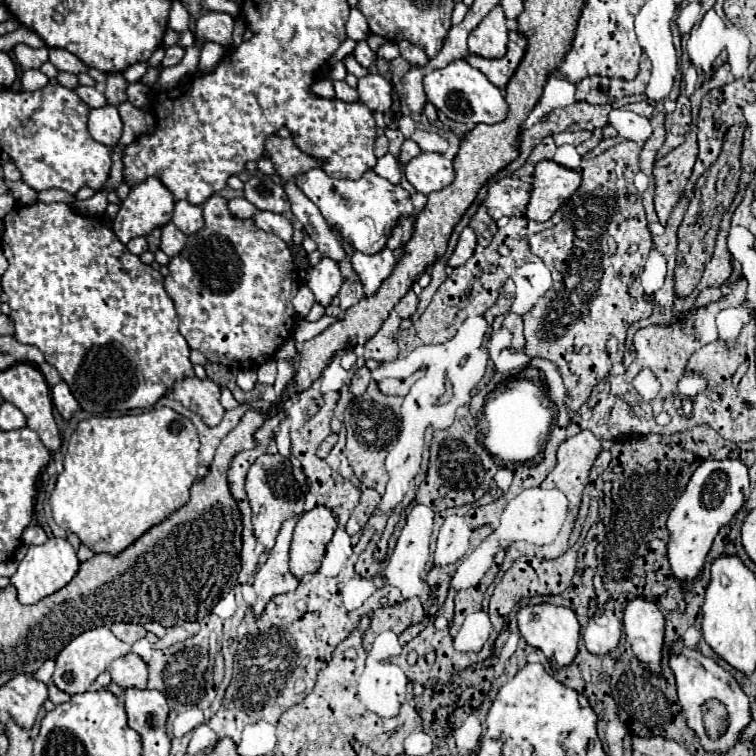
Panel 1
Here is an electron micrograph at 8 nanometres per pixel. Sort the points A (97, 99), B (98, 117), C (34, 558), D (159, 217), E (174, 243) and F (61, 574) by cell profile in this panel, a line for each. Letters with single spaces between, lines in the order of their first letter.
A
B
C F
D
E

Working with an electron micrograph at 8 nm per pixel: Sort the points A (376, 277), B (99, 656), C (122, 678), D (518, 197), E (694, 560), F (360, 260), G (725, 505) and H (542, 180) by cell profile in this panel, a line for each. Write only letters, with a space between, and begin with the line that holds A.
A F
B
C
D
E G
H

